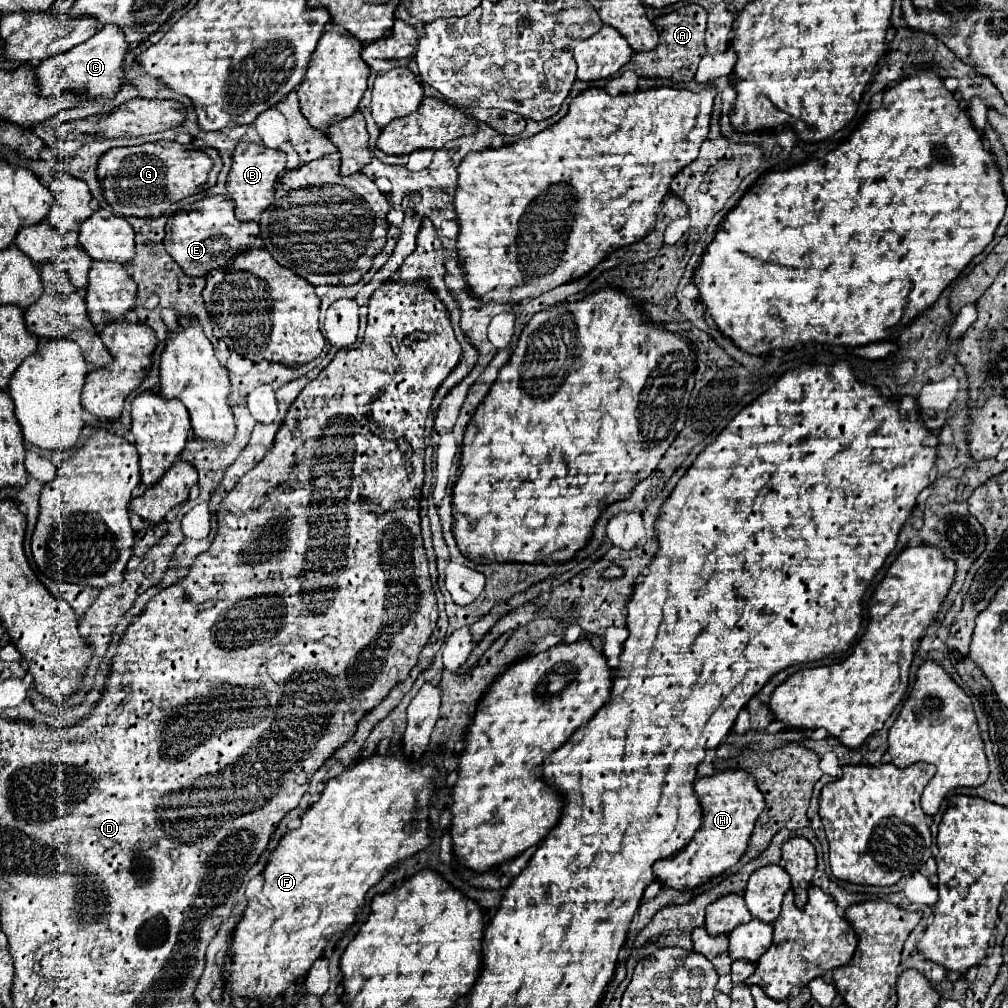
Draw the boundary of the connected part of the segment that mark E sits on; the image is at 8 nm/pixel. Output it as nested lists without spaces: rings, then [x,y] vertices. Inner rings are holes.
[[[210,195],[168,217],[164,247],[186,275],[204,277],[208,271],[228,265],[228,261],[236,257],[236,253],[262,247],[262,237],[258,223],[238,221],[234,217],[234,203],[230,197]]]

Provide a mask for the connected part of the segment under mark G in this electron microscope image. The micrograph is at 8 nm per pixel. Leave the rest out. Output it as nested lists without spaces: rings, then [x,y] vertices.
[[[156,141],[142,143],[134,147],[114,147],[104,153],[98,161],[98,181],[102,185],[104,199],[110,203],[112,211],[120,217],[144,217],[154,219],[170,213],[172,203],[186,199],[194,193],[208,191],[218,173],[222,171],[222,161],[216,151],[212,157],[200,149],[186,149],[176,141]]]

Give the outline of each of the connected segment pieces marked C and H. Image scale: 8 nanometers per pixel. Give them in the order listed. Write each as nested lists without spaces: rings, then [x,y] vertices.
[[[104,25],[94,37],[90,37],[86,43],[78,45],[76,49],[70,49],[64,55],[56,55],[48,61],[42,61],[36,69],[42,95],[56,97],[66,91],[78,91],[88,97],[112,97],[124,79],[124,57],[128,51],[126,35],[118,25]]]
[[[726,769],[710,777],[698,777],[694,781],[694,791],[702,805],[702,827],[682,851],[676,851],[668,859],[656,861],[654,865],[654,877],[662,885],[680,891],[698,887],[710,877],[716,877],[736,865],[744,855],[754,823],[764,809],[764,795],[760,793],[756,781],[752,781],[752,775],[742,769]]]

